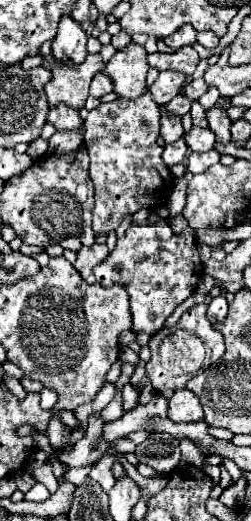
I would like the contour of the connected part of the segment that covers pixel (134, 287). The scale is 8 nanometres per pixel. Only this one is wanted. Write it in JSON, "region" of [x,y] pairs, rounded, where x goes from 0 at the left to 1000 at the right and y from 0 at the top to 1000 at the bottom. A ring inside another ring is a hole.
{"region":[[[641,420],[618,432],[514,436],[434,493],[378,509],[371,524],[410,551],[490,547],[522,570],[530,635],[618,643],[657,628],[657,616],[697,589],[785,555],[809,532],[809,505],[793,497],[777,443],[745,436],[721,451],[697,451],[673,428]]]}

